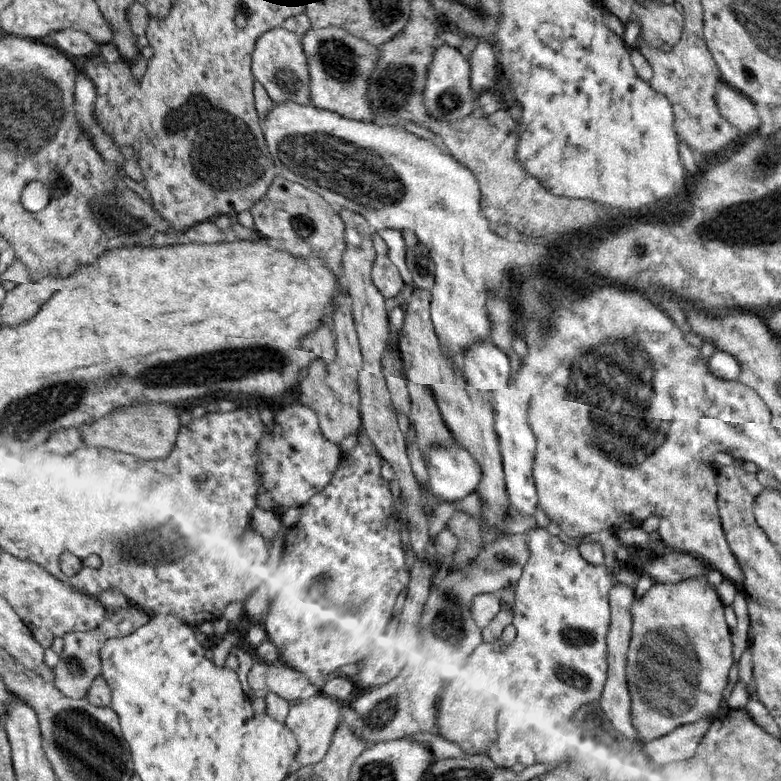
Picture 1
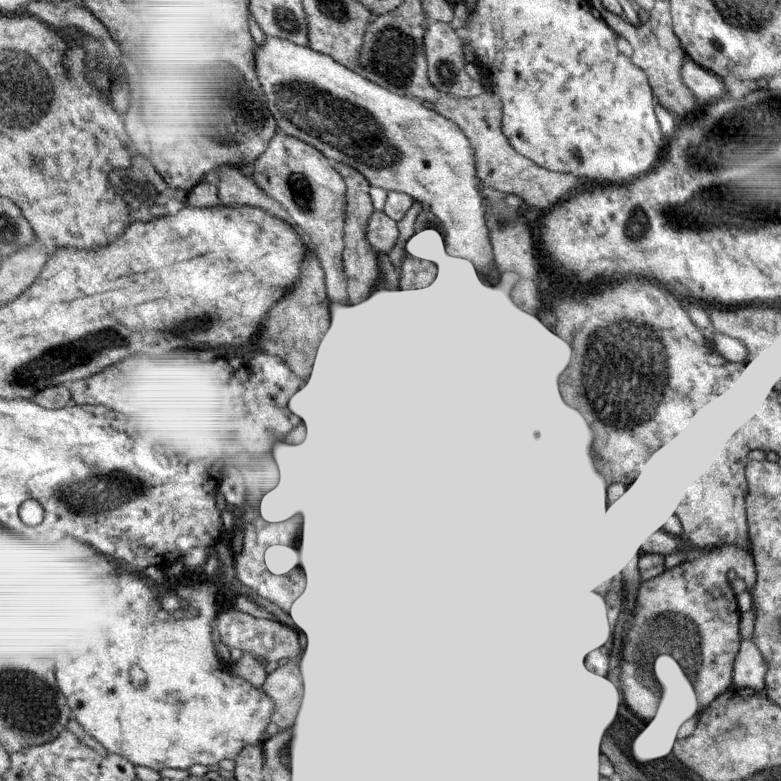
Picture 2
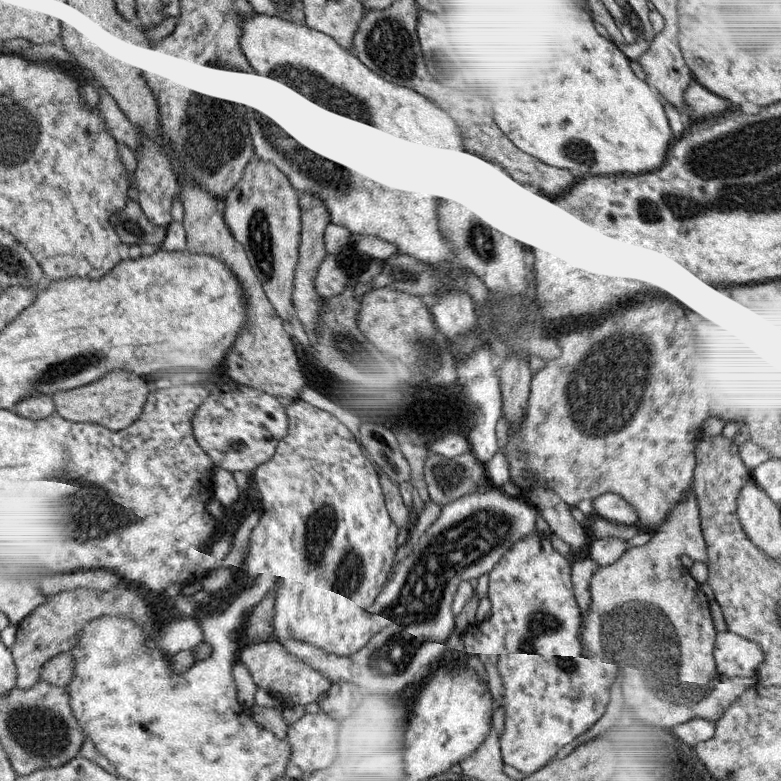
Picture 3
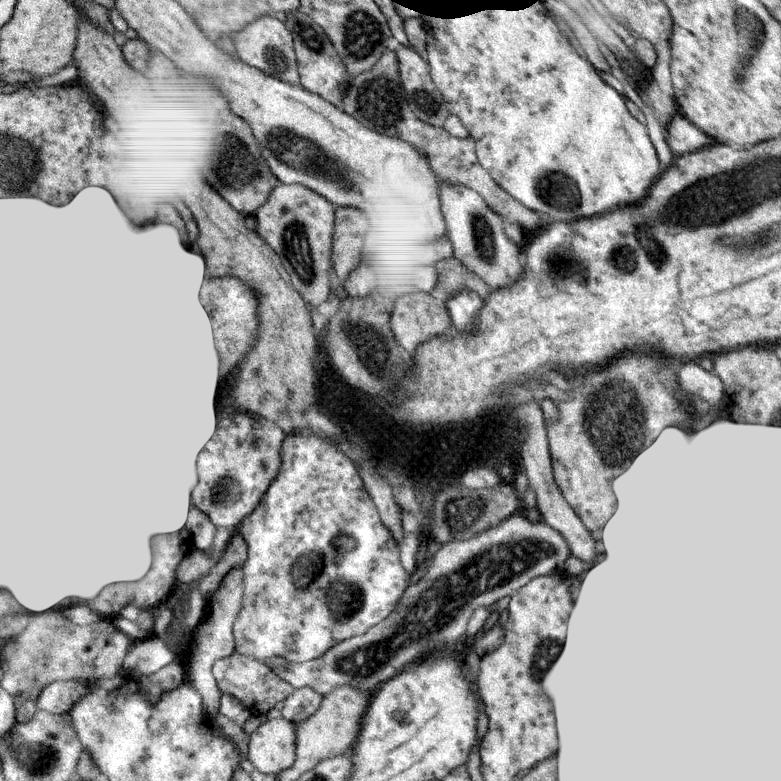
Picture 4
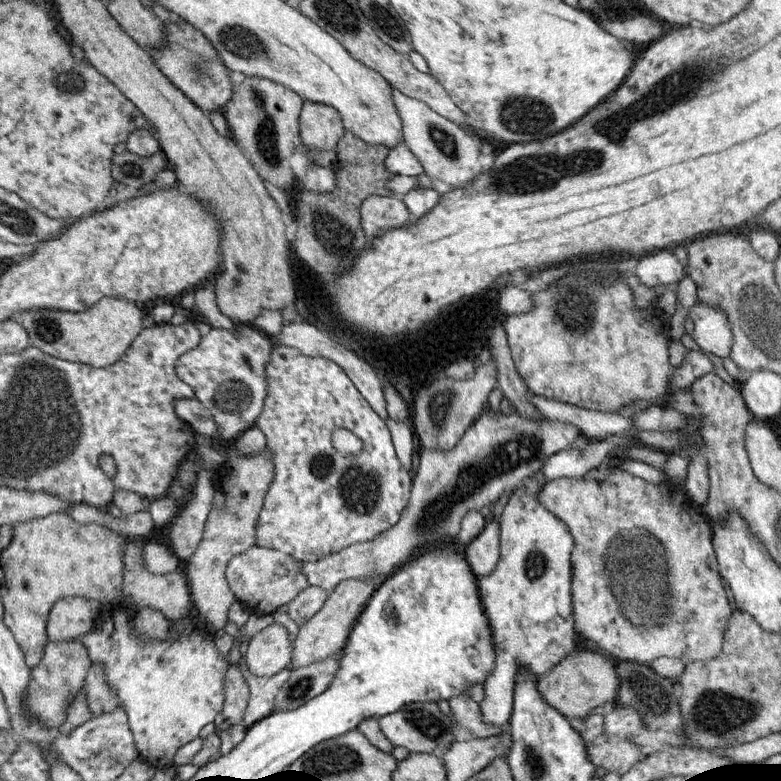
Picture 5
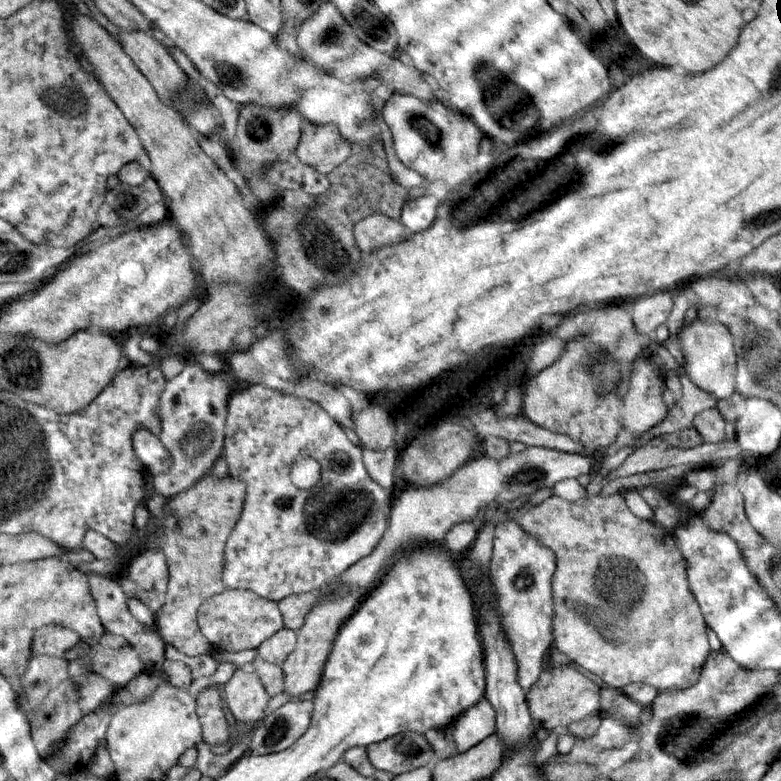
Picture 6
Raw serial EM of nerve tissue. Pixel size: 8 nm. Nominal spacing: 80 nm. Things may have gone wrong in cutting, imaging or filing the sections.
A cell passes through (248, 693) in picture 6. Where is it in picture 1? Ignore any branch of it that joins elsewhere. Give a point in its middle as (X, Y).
(314, 722)

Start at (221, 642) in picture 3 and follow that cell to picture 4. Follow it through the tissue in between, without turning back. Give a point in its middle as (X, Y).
(169, 762)

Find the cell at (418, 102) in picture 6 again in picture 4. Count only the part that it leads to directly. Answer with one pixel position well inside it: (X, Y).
(477, 235)

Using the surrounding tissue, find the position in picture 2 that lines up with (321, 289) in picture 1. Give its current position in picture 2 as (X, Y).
(317, 249)

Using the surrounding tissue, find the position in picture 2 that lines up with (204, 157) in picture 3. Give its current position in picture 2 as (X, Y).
(224, 127)

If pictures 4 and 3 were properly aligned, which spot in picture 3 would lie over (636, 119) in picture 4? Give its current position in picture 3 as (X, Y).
(644, 84)

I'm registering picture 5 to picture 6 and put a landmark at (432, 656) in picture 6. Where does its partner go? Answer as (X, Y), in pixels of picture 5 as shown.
(449, 636)

